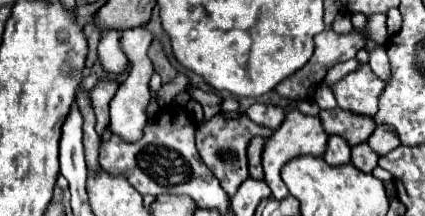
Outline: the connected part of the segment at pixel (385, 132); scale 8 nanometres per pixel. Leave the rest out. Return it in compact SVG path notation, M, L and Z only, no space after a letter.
M382 125L374 129L374 133L368 137L366 143L368 143L370 149L374 149L374 153L380 155L380 157L386 155L386 153L390 153L394 147L400 145L398 135L396 135L390 127L382 127Z

